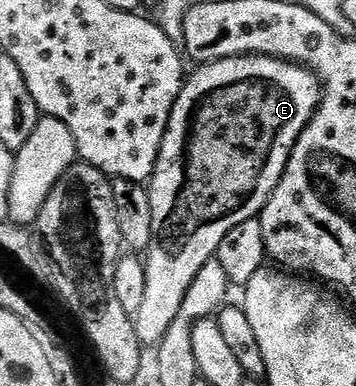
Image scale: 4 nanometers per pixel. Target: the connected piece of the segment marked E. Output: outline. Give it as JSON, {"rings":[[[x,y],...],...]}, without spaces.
{"rings":[[[237,55],[201,64],[194,70],[198,71],[191,75],[189,72],[172,105],[154,173],[148,180],[152,201],[152,241],[144,253],[148,281],[140,309],[132,316],[136,337],[143,347],[158,345],[168,333],[169,326],[180,313],[189,286],[205,263],[217,256],[220,241],[224,241],[236,225],[261,216],[288,165],[300,133],[304,133],[322,99],[322,85],[317,75],[286,59]]]}

